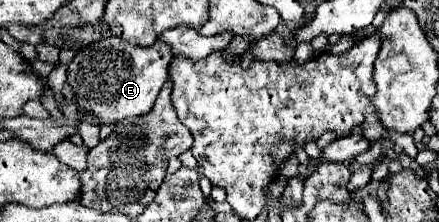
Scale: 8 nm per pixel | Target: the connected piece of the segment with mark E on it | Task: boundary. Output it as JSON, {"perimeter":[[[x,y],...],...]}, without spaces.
{"perimeter":[[[105,37],[85,49],[81,49],[67,69],[67,85],[71,87],[73,99],[81,109],[97,117],[99,125],[113,125],[129,115],[151,113],[159,89],[167,81],[167,67],[173,53],[157,41],[149,47],[129,45],[119,37]]]}

